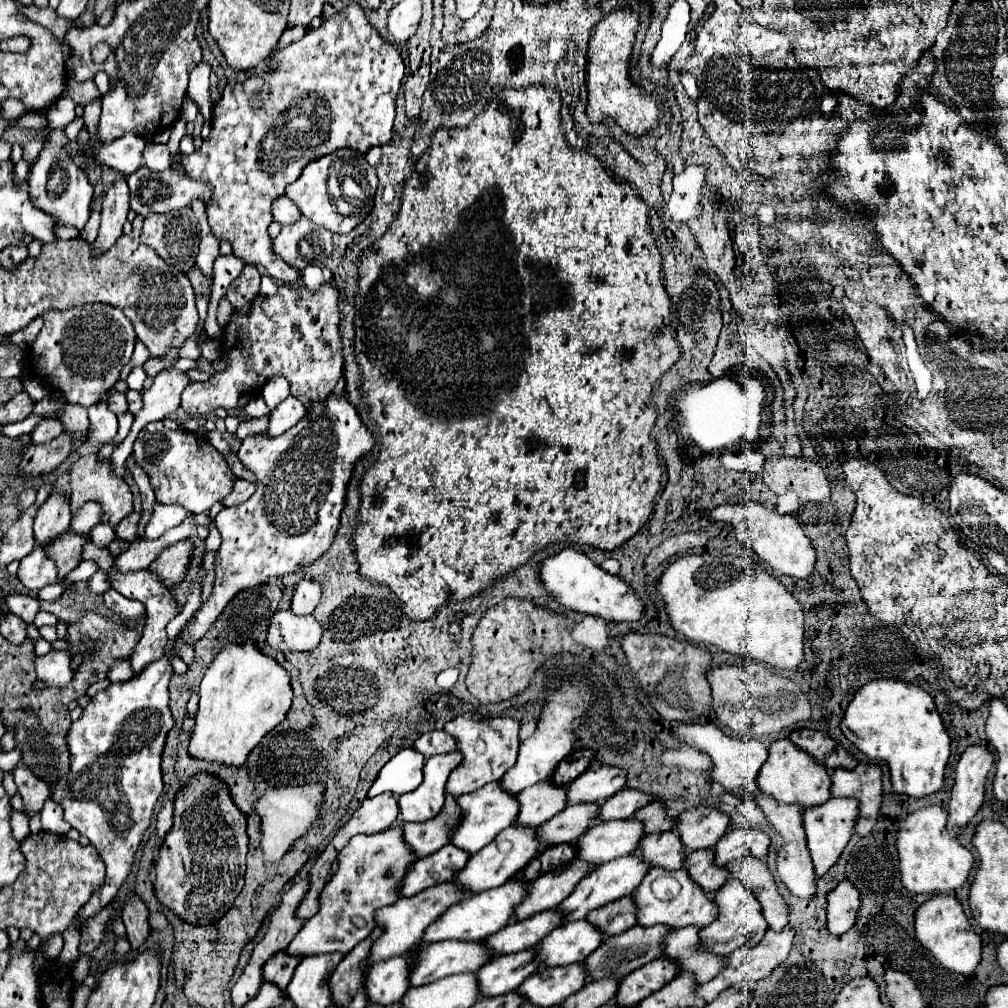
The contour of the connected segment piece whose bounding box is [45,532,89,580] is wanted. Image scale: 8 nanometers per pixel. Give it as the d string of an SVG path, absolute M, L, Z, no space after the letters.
M67 532L67 534L59 536L57 540L53 540L49 546L45 546L49 556L57 562L59 580L63 576L67 576L81 562L81 548L83 548L85 540L89 540L89 534Z

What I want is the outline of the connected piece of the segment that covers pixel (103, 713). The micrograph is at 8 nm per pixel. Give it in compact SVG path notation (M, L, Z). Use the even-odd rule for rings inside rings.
M163 656L139 676L111 684L91 698L83 708L83 716L73 722L67 734L71 772L55 784L51 798L63 806L65 820L89 838L107 866L105 884L91 896L83 910L79 910L79 930L115 898L125 882L135 850L143 832L149 828L153 808L161 796L161 752L165 736L173 728L167 692L171 672L169 656ZM77 798L81 802L77 802Z

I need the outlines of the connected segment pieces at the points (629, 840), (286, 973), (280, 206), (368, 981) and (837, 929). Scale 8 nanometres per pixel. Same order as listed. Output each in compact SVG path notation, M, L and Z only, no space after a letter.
M611 820L605 824L595 824L575 842L575 860L583 860L589 866L597 868L619 856L631 854L639 846L641 838L643 838L643 826L635 820Z
M279 952L275 954L271 960L267 960L267 964L263 966L263 980L265 982L271 982L275 984L283 996L287 996L287 984L293 976L293 970L295 966L299 964L301 958L295 958L295 956L287 956L285 952Z
M279 196L273 202L273 220L277 220L279 224L293 224L299 218L299 208L287 198L287 196Z
M411 954L395 956L391 960L383 960L373 964L365 974L365 992L371 1004L391 1006L401 1000L407 992L407 968L411 964Z
M841 882L827 894L827 930L835 936L845 934L853 924L859 910L859 892L849 882Z

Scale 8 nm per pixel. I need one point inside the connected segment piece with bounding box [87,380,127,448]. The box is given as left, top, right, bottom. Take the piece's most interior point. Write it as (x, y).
(102, 422)

